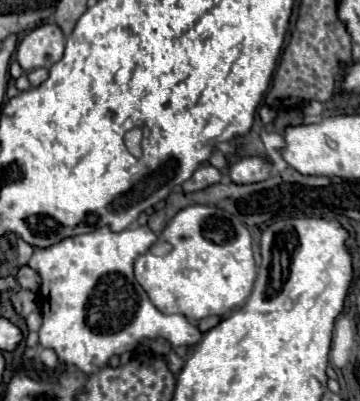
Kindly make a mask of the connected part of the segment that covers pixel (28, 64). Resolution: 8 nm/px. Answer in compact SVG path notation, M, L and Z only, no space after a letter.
M42 23L20 41L16 59L22 65L24 73L30 73L38 67L48 69L62 59L64 41L66 37L56 23Z

